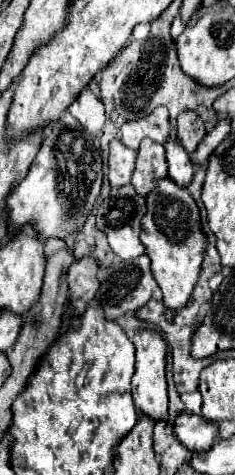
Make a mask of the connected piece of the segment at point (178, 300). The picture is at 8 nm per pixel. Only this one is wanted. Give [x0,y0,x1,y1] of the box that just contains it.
[141,138,207,310]

